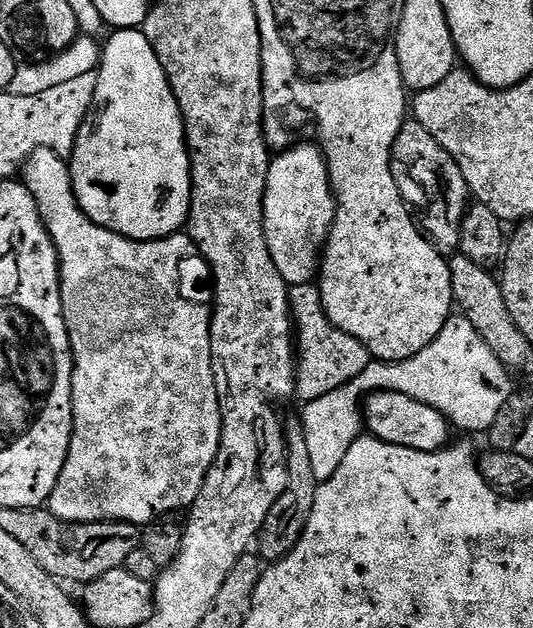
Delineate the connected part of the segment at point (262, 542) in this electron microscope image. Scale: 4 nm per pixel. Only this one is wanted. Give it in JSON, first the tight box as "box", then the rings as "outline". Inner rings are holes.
{"box":[256,416,320,563],"outline":[[[287,416],[284,428],[286,431],[288,487],[284,487],[284,495],[280,495],[280,499],[276,499],[276,504],[272,506],[272,511],[268,511],[268,519],[264,519],[264,527],[256,542],[257,552],[266,563],[284,559],[296,547],[296,543],[300,543],[300,535],[304,535],[308,515],[312,515],[312,507],[316,503],[316,491],[320,484],[316,479],[316,474],[312,472],[308,439],[304,439],[301,420],[297,416]]]}

